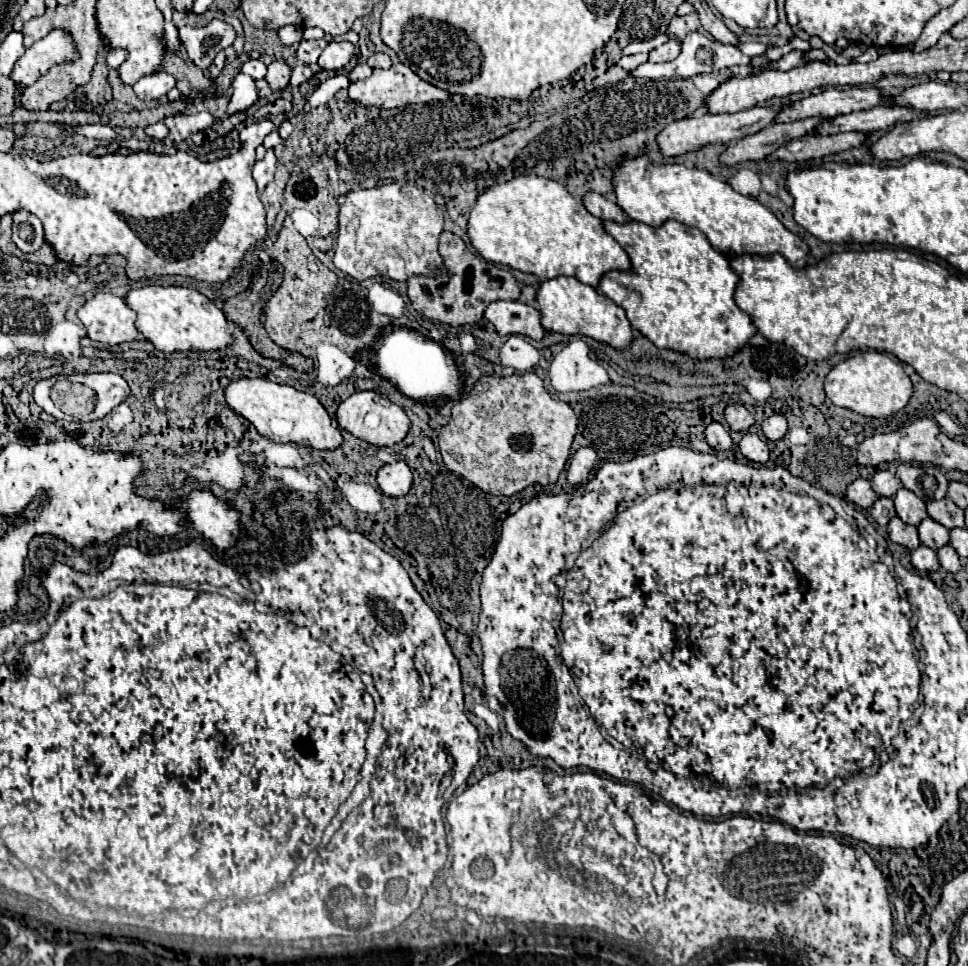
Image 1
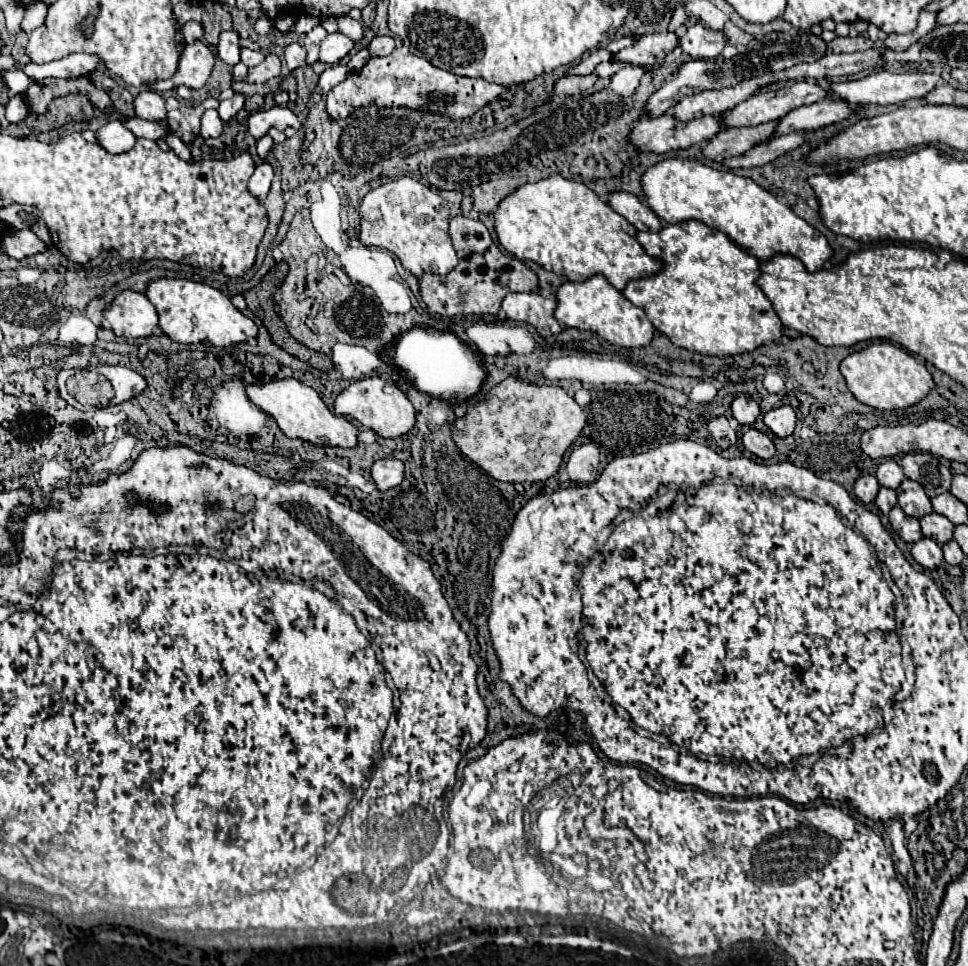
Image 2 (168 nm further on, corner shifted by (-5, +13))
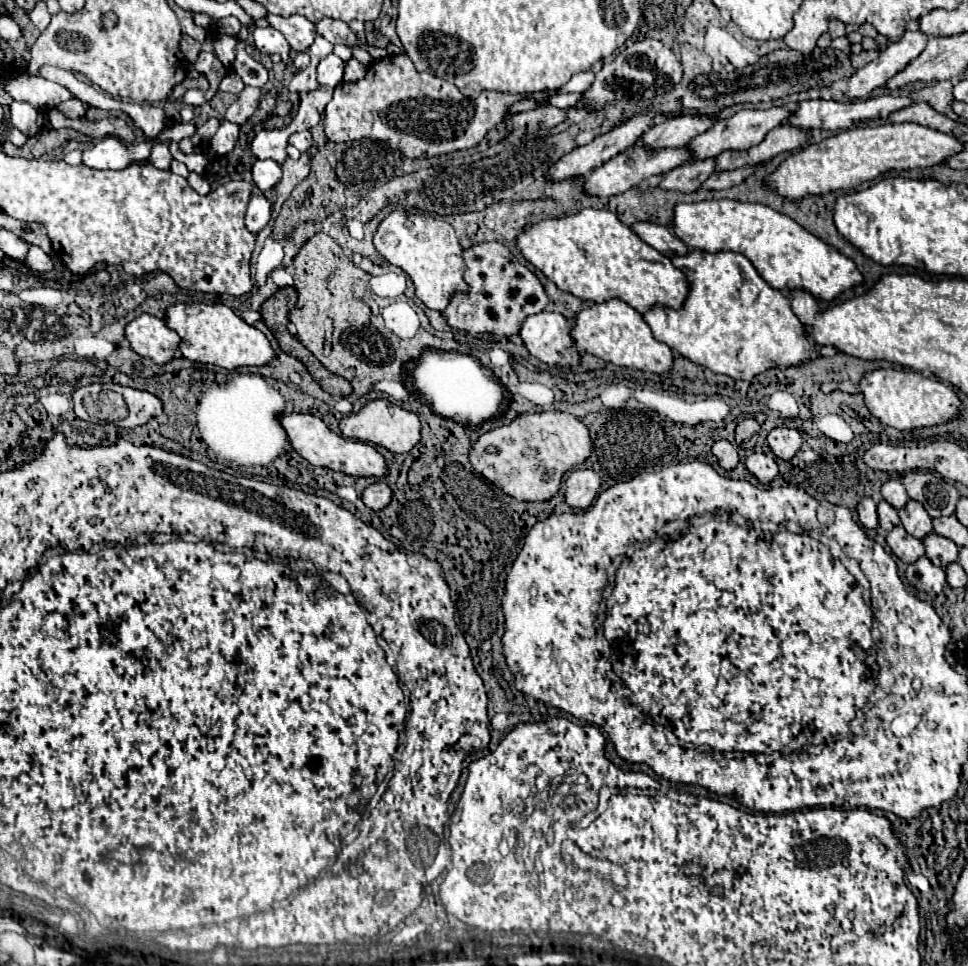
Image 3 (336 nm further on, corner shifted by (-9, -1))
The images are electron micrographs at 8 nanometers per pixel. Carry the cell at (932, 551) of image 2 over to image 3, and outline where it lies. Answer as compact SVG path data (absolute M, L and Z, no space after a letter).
M921 556L921 560L909 564L905 570L905 576L911 586L915 586L917 590L923 590L927 594L939 594L943 590L943 586L947 584L943 568L935 566L927 556Z

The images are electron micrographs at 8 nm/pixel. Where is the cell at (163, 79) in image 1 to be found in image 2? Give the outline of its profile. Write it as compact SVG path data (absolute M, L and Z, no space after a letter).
M197 40L193 44L187 44L183 54L181 54L181 62L177 68L177 74L165 82L153 82L149 84L151 90L155 92L163 92L163 90L173 90L179 86L187 86L191 90L199 90L205 86L211 68L215 62L215 54L211 52L211 48L207 44L203 44L203 40Z

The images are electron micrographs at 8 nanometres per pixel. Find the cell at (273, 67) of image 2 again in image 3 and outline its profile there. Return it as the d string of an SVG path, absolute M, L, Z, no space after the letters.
M245 86L245 90L239 94L237 102L231 104L227 108L225 120L243 124L247 122L247 118L251 118L251 114L257 110L257 104L261 100L261 88L253 88L253 86Z

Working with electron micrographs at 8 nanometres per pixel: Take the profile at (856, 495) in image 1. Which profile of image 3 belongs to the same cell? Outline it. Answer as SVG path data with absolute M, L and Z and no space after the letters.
M865 496L859 506L857 506L857 514L859 514L859 522L865 528L877 528L879 520L877 520L877 504L873 502L871 496Z

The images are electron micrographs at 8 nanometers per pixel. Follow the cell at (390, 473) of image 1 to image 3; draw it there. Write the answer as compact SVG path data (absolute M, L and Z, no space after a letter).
M377 480L373 482L369 488L365 488L361 500L371 508L371 510L383 510L393 498L393 490L387 482L383 480Z

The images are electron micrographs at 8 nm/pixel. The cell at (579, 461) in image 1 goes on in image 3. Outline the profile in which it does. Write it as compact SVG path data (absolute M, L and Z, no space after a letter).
M575 468L565 480L565 502L573 508L589 508L599 494L601 478L589 468Z

